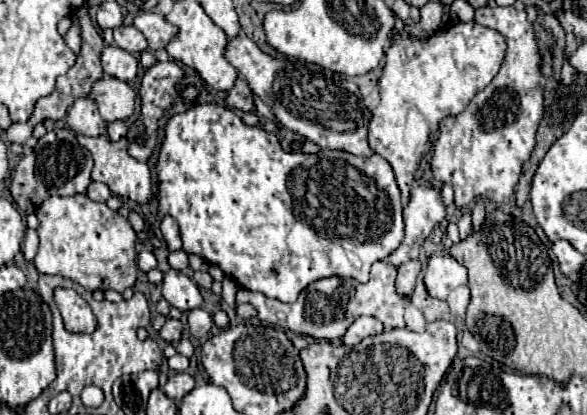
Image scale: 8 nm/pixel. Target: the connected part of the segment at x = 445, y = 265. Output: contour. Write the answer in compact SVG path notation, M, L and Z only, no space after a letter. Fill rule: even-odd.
M447 252L433 254L425 272L425 286L429 296L445 300L451 290L467 284L467 268L453 260Z

